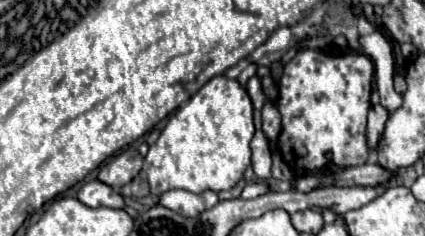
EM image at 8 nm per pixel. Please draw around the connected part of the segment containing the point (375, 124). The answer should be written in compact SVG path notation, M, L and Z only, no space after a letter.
M374 105L368 113L368 145L376 149L376 143L384 131L384 123L388 119L388 111L382 105Z

